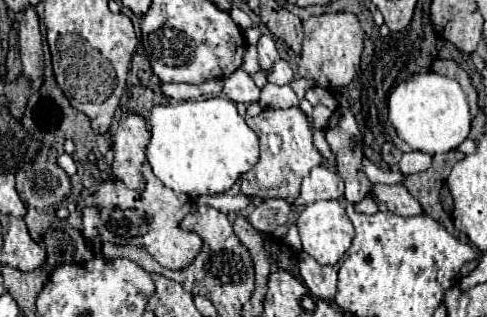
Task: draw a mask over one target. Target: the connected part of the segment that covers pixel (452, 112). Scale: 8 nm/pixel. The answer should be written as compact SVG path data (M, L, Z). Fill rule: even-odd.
M432 71L414 75L396 85L388 97L388 121L396 127L398 137L404 139L410 149L430 155L456 149L470 133L470 109L460 83Z

